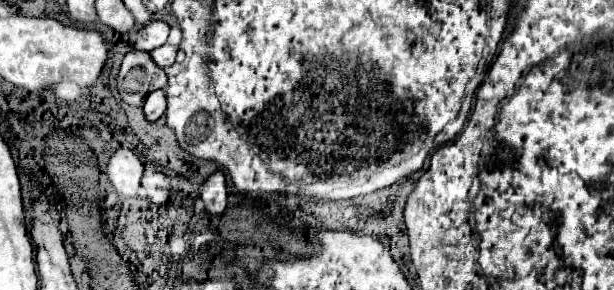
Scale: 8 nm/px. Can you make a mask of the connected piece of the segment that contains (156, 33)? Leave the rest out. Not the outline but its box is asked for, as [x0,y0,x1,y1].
[134,20,170,52]

